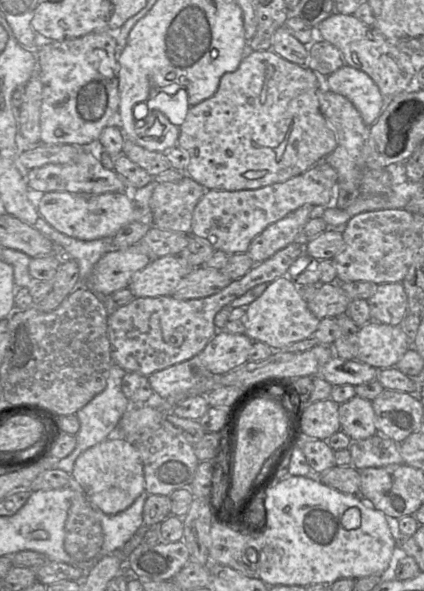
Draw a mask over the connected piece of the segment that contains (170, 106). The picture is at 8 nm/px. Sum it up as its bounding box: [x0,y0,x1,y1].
[145,88,190,126]

